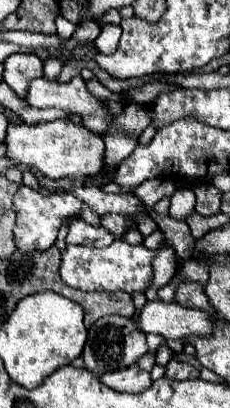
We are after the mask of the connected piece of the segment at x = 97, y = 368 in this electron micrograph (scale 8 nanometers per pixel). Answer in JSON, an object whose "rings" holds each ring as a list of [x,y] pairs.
{"rings":[[[114,315],[114,317],[98,319],[88,329],[88,341],[86,341],[82,357],[84,357],[84,365],[88,371],[104,375],[104,373],[112,373],[112,371],[120,371],[120,369],[126,369],[130,365],[136,365],[138,359],[144,357],[146,353],[148,353],[146,333],[142,333],[136,327],[136,317],[124,319],[120,315]]]}

